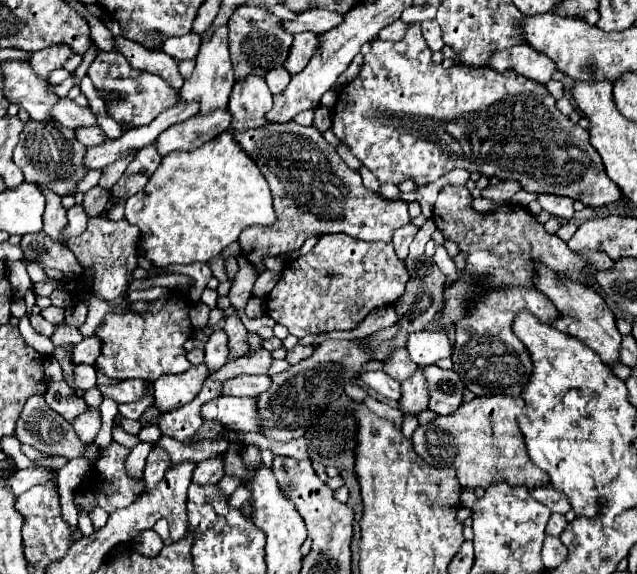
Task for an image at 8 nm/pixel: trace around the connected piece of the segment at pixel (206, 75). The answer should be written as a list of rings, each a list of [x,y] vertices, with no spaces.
[[[222,26],[214,32],[214,36],[206,44],[200,46],[200,52],[196,56],[194,74],[182,86],[182,100],[198,102],[200,104],[198,114],[226,110],[232,86],[234,86],[234,74],[232,74],[232,62],[230,62],[230,54],[228,54],[228,30],[226,30],[226,26]]]

